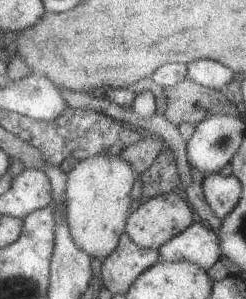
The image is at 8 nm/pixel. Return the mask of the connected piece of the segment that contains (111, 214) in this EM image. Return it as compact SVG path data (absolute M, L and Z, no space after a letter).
M95 154L79 159L66 175L65 211L71 239L82 252L102 262L117 246L119 236L124 234L125 220L130 214L132 202L129 193L137 179L135 172L123 158Z

